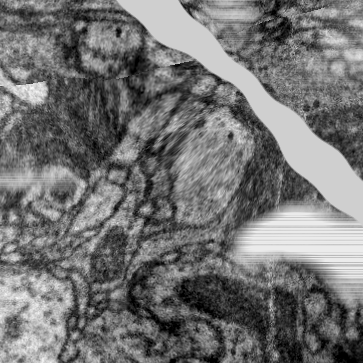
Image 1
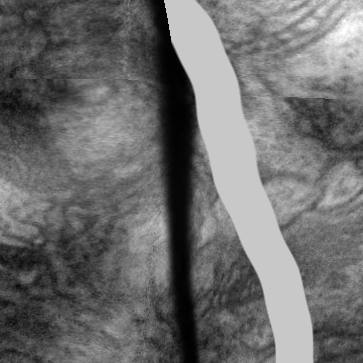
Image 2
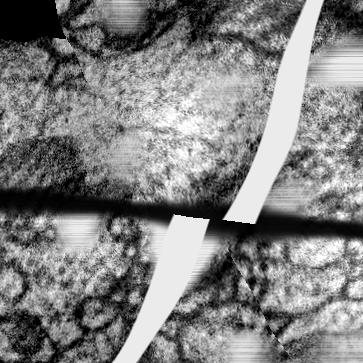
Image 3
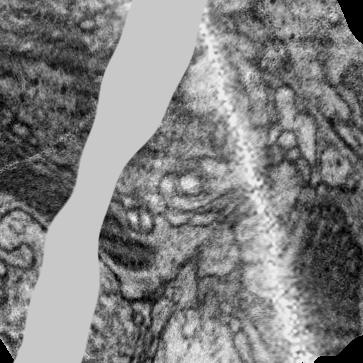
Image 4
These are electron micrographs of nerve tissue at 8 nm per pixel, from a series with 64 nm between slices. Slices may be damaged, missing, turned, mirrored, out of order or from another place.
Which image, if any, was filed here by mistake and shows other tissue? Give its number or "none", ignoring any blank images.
3

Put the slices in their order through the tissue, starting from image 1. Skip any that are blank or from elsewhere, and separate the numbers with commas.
1, 4, 2

